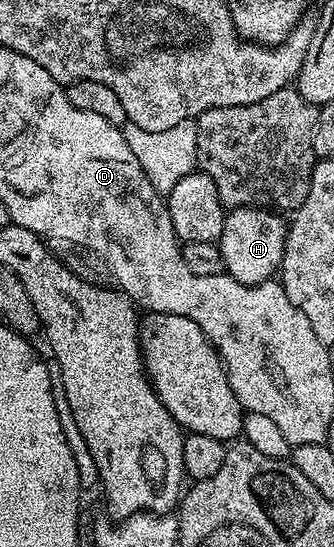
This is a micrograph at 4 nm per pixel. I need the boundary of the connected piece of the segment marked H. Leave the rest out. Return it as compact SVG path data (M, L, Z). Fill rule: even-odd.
M245 207L230 209L223 217L223 229L217 241L226 275L233 277L242 284L260 284L272 279L283 266L283 251L287 241L287 230L288 225L278 211Z

